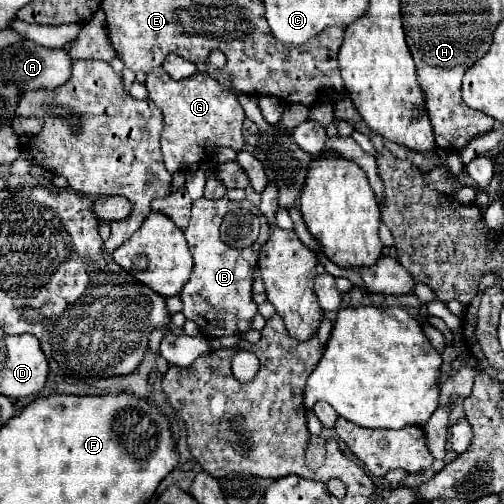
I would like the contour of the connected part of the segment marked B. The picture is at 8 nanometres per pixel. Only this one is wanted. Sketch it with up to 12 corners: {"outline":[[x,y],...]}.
{"outline":[[200,198],[184,230],[194,256],[182,314],[208,338],[246,334],[252,274],[272,228],[234,250],[218,228],[246,200]]}

